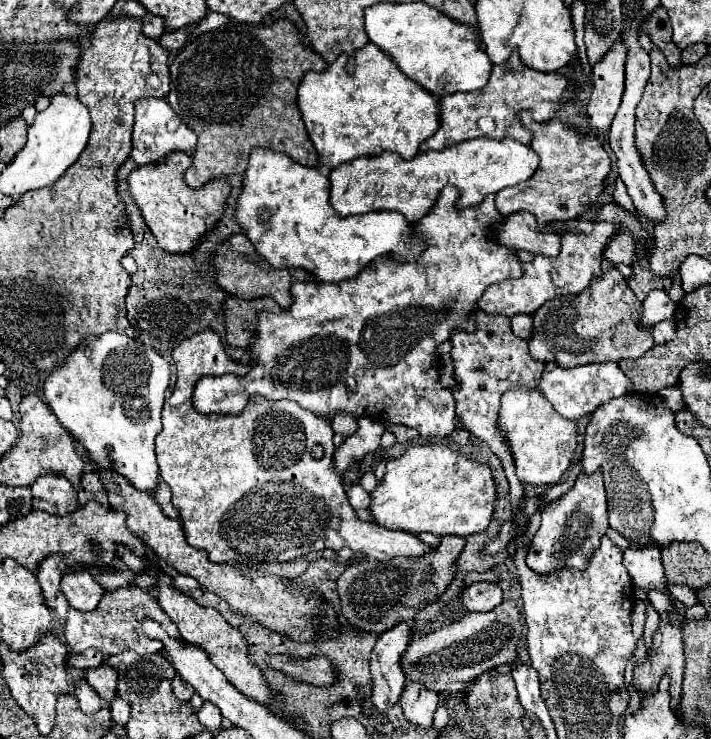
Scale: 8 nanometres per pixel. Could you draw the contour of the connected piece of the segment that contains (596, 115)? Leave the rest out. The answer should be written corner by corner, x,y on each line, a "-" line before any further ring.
617,43
595,67
593,67
593,91
587,105
589,127
597,133
607,133
611,121
619,109
625,81
625,57
627,49
623,43

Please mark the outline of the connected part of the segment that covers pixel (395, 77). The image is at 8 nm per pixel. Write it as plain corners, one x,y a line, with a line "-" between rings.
371,43
357,49
353,61
341,53
325,71
307,71
299,83
297,105
309,139
319,153
319,169
335,169
337,165
353,161
355,157
381,155
383,151
395,151
403,159
411,159
419,145
439,129
439,99
415,85
415,81
409,77
401,75
389,55

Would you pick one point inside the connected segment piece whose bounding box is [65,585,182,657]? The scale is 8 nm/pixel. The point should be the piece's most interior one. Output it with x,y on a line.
115,626

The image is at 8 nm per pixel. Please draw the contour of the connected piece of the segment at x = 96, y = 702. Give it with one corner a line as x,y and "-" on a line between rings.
85,681
79,683
79,689
75,691
75,697
79,699
79,707
85,715
93,717
95,713
101,711
101,697

